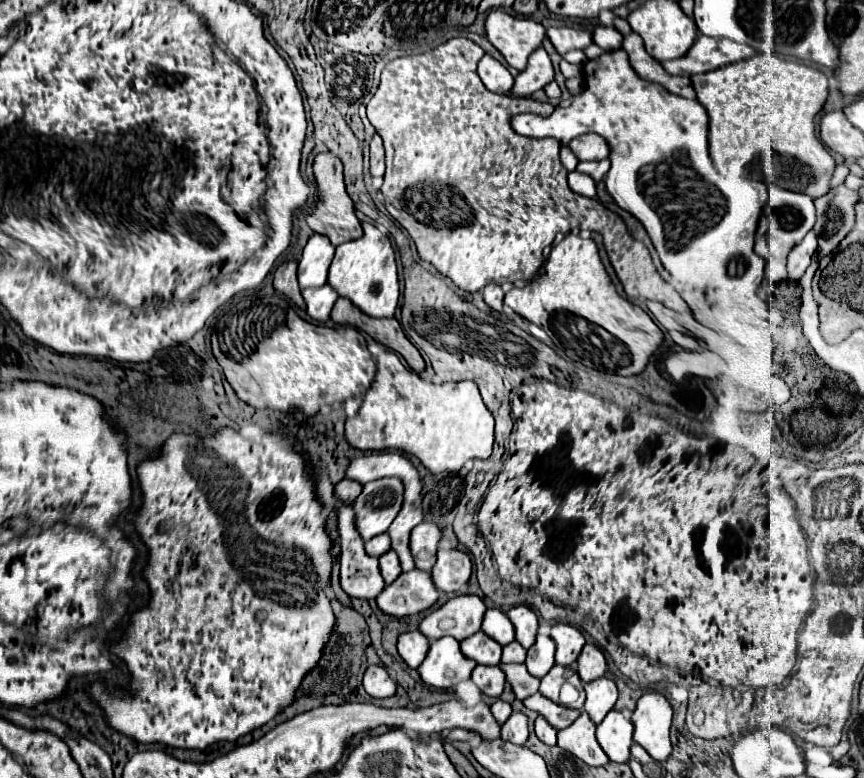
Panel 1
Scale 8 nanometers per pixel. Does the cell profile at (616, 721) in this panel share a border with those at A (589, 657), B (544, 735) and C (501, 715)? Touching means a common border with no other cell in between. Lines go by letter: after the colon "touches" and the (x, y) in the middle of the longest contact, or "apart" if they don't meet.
A: apart
B: apart
C: apart

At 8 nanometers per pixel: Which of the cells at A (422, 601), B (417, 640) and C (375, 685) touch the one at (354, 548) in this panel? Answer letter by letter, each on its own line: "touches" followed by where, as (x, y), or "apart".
A: touches (380, 592)
B: apart
C: apart

